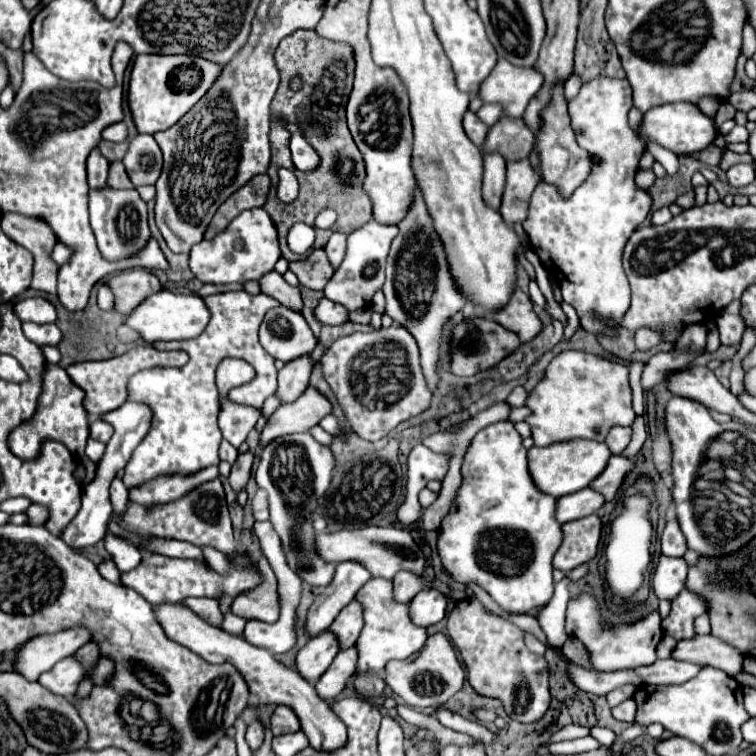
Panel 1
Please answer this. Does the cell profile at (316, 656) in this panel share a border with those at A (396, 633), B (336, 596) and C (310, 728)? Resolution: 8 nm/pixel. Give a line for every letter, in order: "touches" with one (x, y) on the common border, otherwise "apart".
A: apart
B: touches (319, 632)
C: touches (304, 677)

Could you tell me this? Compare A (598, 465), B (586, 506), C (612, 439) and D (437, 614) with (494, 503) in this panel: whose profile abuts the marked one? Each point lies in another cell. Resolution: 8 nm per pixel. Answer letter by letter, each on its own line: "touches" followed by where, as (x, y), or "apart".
A: touches (534, 481)
B: touches (555, 512)
C: apart
D: apart

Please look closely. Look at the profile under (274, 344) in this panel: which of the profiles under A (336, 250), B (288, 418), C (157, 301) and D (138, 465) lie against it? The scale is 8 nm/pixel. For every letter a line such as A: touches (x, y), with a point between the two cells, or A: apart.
A: apart
B: apart
C: apart
D: touches (258, 333)

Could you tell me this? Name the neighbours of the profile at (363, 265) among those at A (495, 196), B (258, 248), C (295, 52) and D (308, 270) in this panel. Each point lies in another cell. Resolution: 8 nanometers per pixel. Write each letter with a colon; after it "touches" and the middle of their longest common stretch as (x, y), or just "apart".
A: apart
B: apart
C: touches (359, 226)
D: touches (329, 280)

